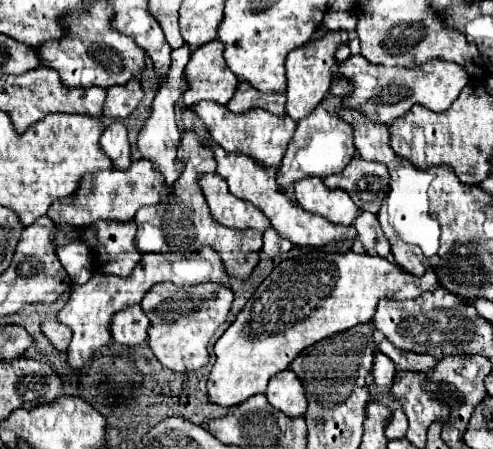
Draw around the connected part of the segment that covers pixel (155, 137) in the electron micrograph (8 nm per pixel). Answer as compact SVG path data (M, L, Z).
M183 45L181 49L175 49L171 53L171 59L173 59L173 65L171 65L171 73L167 77L167 81L163 83L163 87L159 87L155 99L153 99L153 113L151 117L147 119L145 127L141 129L139 133L139 151L145 159L153 161L153 165L165 175L165 183L167 185L173 185L173 181L179 177L181 169L183 169L183 163L177 161L177 145L179 145L179 139L181 139L181 133L177 131L177 125L175 125L175 103L177 99L187 91L189 83L185 79L185 65L189 61L189 55L191 55L191 49L187 45Z

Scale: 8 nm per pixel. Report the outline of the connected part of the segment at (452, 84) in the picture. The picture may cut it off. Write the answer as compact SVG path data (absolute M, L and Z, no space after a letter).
M351 55L339 65L339 73L347 77L353 87L353 95L345 99L345 105L359 107L367 119L387 125L405 115L413 105L423 105L435 113L443 113L471 79L461 65L449 61L433 59L421 67L385 67L369 63L363 55Z

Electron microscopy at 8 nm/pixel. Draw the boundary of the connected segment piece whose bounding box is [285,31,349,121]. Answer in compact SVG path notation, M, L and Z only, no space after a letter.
M331 31L323 39L317 39L315 43L305 43L305 47L297 47L287 55L287 103L285 111L293 121L305 119L311 115L311 111L317 109L317 105L325 99L329 85L331 85L331 75L333 69L337 67L337 61L333 57L335 49L339 43L347 43L349 33L347 31Z

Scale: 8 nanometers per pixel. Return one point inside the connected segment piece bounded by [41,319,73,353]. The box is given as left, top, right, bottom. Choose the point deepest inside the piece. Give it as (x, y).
(57, 333)

